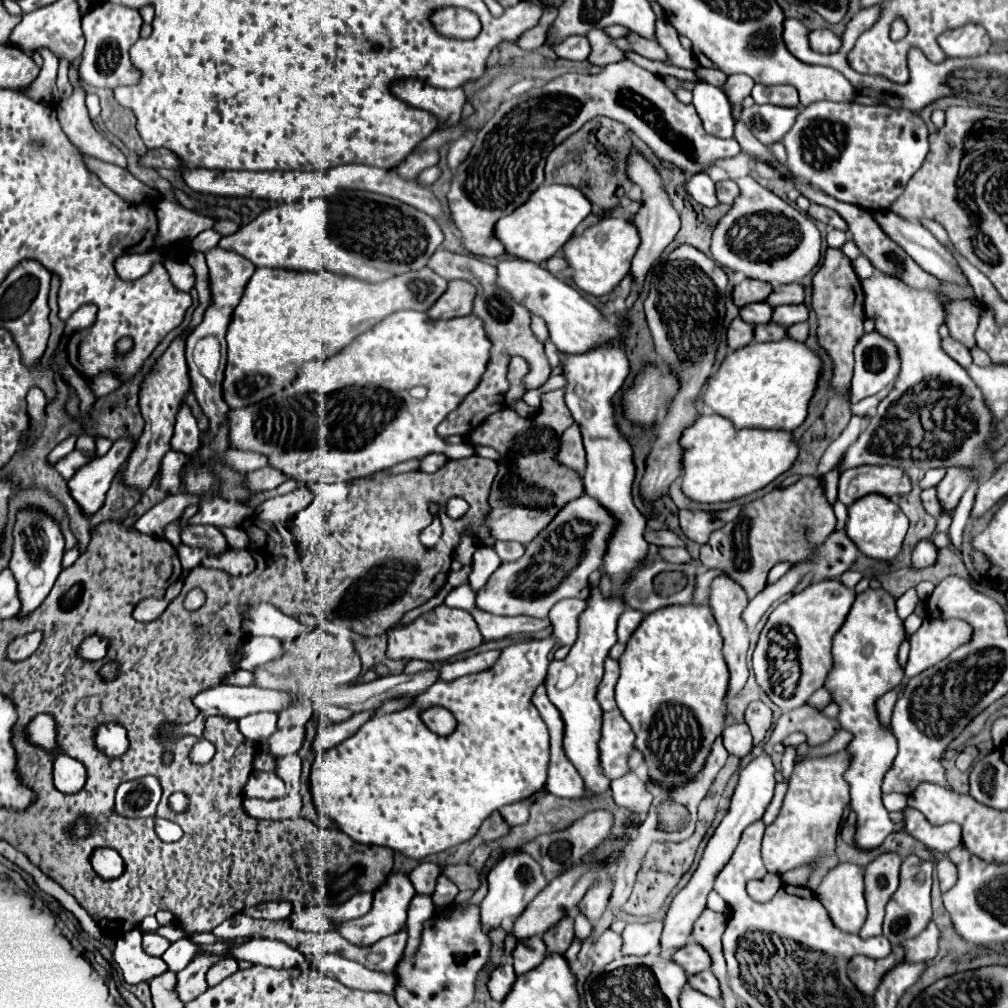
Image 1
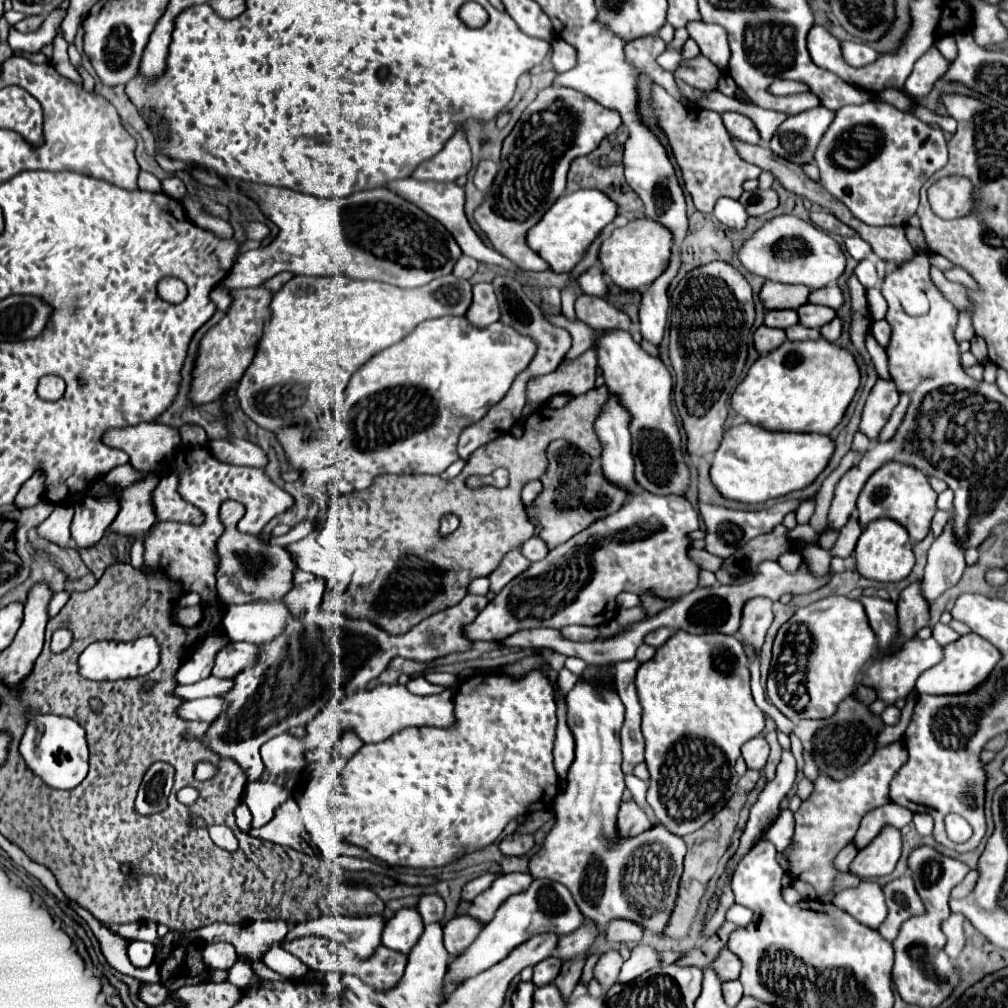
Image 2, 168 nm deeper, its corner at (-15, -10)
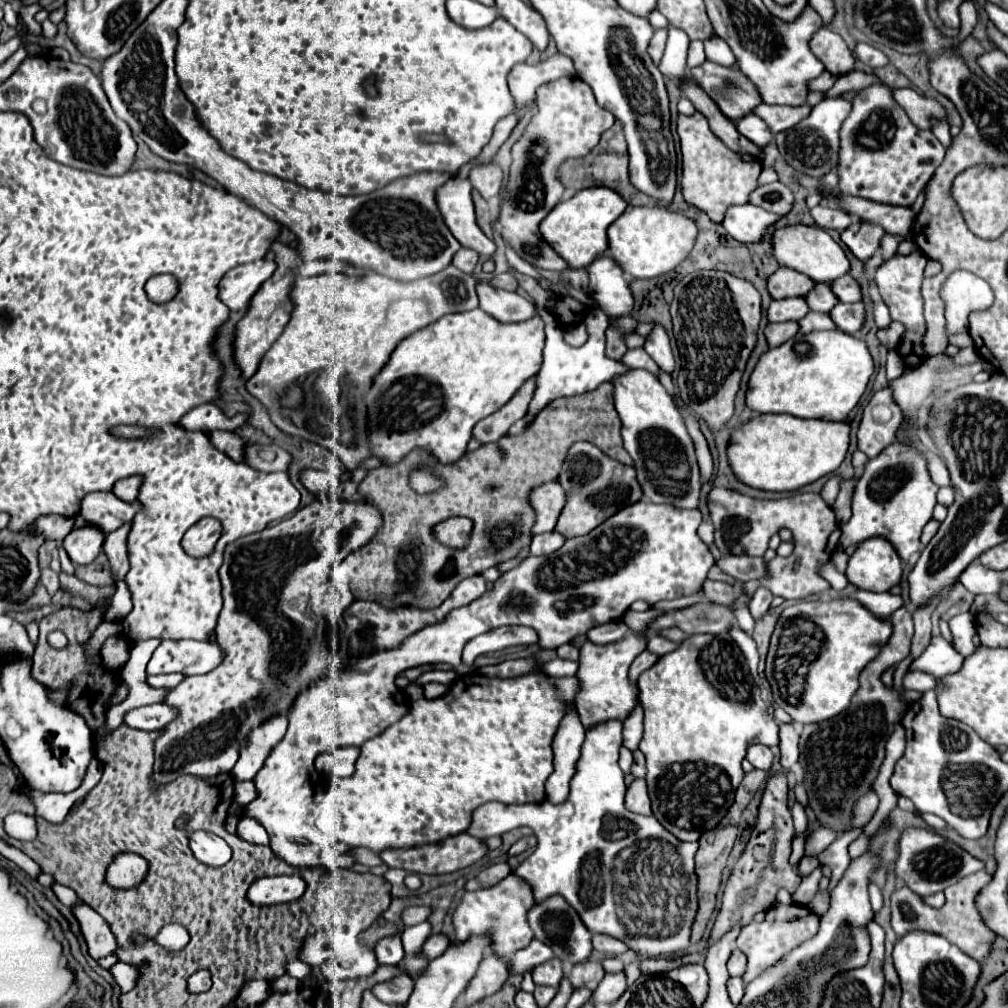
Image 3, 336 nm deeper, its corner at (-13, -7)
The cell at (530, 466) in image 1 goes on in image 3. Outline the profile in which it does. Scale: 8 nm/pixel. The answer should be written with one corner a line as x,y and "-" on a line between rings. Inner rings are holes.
577,442
575,446
571,446
567,460
563,464
563,470
561,470
559,482
567,490
567,504
555,528
565,538
583,536
591,532
609,516
613,516
617,510
633,502
639,502
643,498
643,490
635,478
633,466
625,466
609,458
607,454
603,454
597,446
589,442

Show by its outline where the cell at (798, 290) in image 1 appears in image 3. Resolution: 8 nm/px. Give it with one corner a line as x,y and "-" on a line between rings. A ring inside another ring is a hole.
849,274
837,278
831,286
841,302
861,302
861,288
859,288
857,280
851,278

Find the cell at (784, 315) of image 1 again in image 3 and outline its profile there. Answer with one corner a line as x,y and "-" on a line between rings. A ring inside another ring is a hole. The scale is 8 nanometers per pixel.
831,282
815,284
815,288
805,296
805,300
809,302
811,310
819,310
819,312
829,312
839,302
839,298
833,296

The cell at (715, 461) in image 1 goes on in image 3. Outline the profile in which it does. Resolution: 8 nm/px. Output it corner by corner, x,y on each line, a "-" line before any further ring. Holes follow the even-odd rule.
761,414
733,432
727,456
737,478
747,486
773,492
797,490
841,466
849,448
849,434
851,426
847,422
801,420
789,414

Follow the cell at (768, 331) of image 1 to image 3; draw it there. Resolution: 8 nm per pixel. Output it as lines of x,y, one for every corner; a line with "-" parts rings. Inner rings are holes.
809,312
803,320
799,320
801,332
813,332
813,330
833,330
835,322
831,320
829,314
821,312

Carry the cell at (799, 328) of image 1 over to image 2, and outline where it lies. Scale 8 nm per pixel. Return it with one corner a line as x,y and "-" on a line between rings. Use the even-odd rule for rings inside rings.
833,319
831,323
823,325
819,331
821,331
821,337
823,337
823,339
827,339
827,341
831,341
831,343
837,343
837,339
839,339
839,335
841,335
841,319

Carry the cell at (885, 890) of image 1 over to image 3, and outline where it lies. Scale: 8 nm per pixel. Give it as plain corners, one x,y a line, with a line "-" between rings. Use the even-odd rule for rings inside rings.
979,870
979,872
963,878
961,882
957,882
945,890
947,902
939,910
927,906
921,900
921,896
911,892
907,886
901,886
891,896
891,910
893,910
891,926
899,938
903,938
909,930
929,930
933,934
947,938
953,946
957,946
961,952
975,958
977,962
985,962
985,958
991,952
991,942
997,938
997,934
993,930
985,928
985,922
983,922
983,918
975,906
975,898
989,882
991,882
991,876
985,870

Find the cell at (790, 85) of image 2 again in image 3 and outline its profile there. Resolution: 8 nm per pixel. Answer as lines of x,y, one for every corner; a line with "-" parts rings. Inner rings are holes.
825,70
819,78
815,78
815,80
809,82
809,88
811,88
811,90
829,90
829,88
835,84
837,78
839,78
837,74
831,74
831,72

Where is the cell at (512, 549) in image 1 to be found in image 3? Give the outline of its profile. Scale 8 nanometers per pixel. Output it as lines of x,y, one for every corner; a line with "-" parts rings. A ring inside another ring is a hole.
553,530
553,532
547,532
547,534
535,536
529,550
533,550
535,556
541,556
541,554
551,554
551,552
555,552
555,550
561,548
563,544
565,544
565,536
559,534
557,530

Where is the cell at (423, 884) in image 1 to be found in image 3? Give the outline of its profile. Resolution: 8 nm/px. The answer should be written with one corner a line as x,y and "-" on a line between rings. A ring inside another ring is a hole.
409,906
409,908
405,908
405,910
401,912
401,922
403,922
405,926
413,926
413,924
425,922
429,914
431,914
431,910
425,908
425,906

